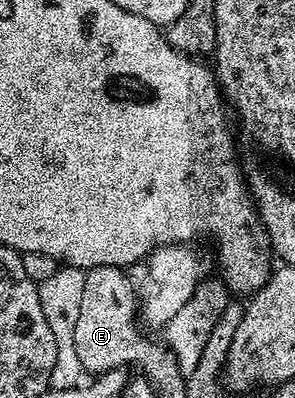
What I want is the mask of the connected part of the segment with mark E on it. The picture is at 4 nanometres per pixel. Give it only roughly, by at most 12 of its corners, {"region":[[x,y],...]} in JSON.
{"region":[[118,266],[85,273],[74,352],[99,376],[136,354],[138,294]]}

